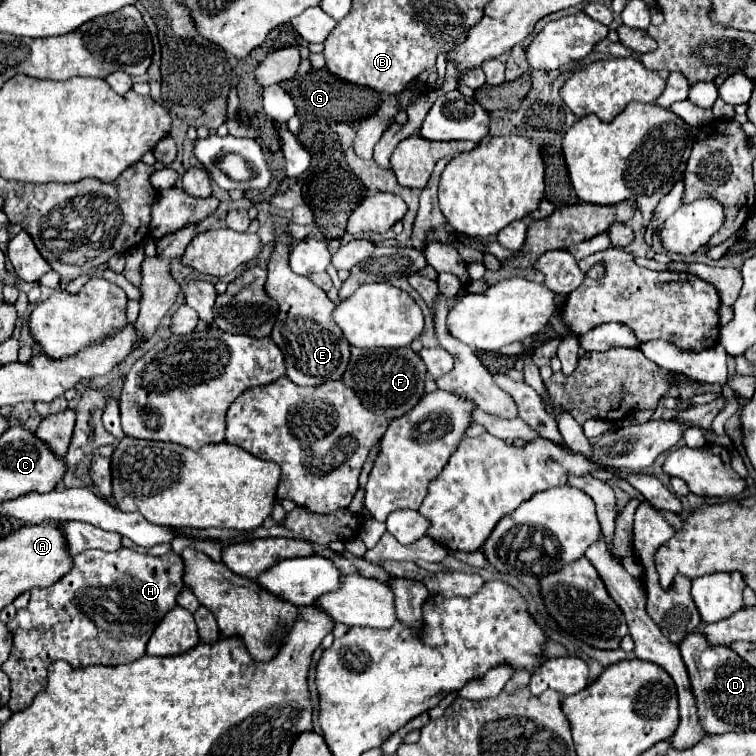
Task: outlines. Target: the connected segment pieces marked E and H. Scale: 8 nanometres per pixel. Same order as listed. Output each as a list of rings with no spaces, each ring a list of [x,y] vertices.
[[[275,230],[273,254],[267,264],[265,292],[279,304],[279,316],[271,338],[281,348],[287,364],[287,378],[299,386],[319,386],[327,380],[341,380],[349,364],[349,344],[339,332],[339,326],[331,320],[335,304],[327,294],[315,286],[309,278],[303,278],[289,268],[293,236],[285,230]]]
[[[121,548],[117,552],[99,552],[87,550],[75,556],[73,568],[59,582],[49,588],[33,588],[29,606],[17,610],[15,618],[7,624],[13,632],[13,648],[7,662],[1,670],[11,680],[11,700],[9,710],[19,712],[25,710],[35,694],[43,692],[47,686],[47,670],[55,660],[67,660],[73,668],[91,666],[91,664],[127,664],[145,654],[147,640],[151,632],[159,626],[159,620],[177,606],[177,594],[183,584],[183,558],[175,552],[167,552],[163,556],[135,552],[131,548]]]

